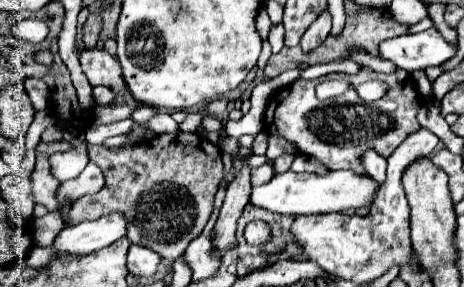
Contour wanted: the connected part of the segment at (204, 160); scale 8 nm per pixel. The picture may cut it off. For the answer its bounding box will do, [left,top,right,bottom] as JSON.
[67,132,223,262]

